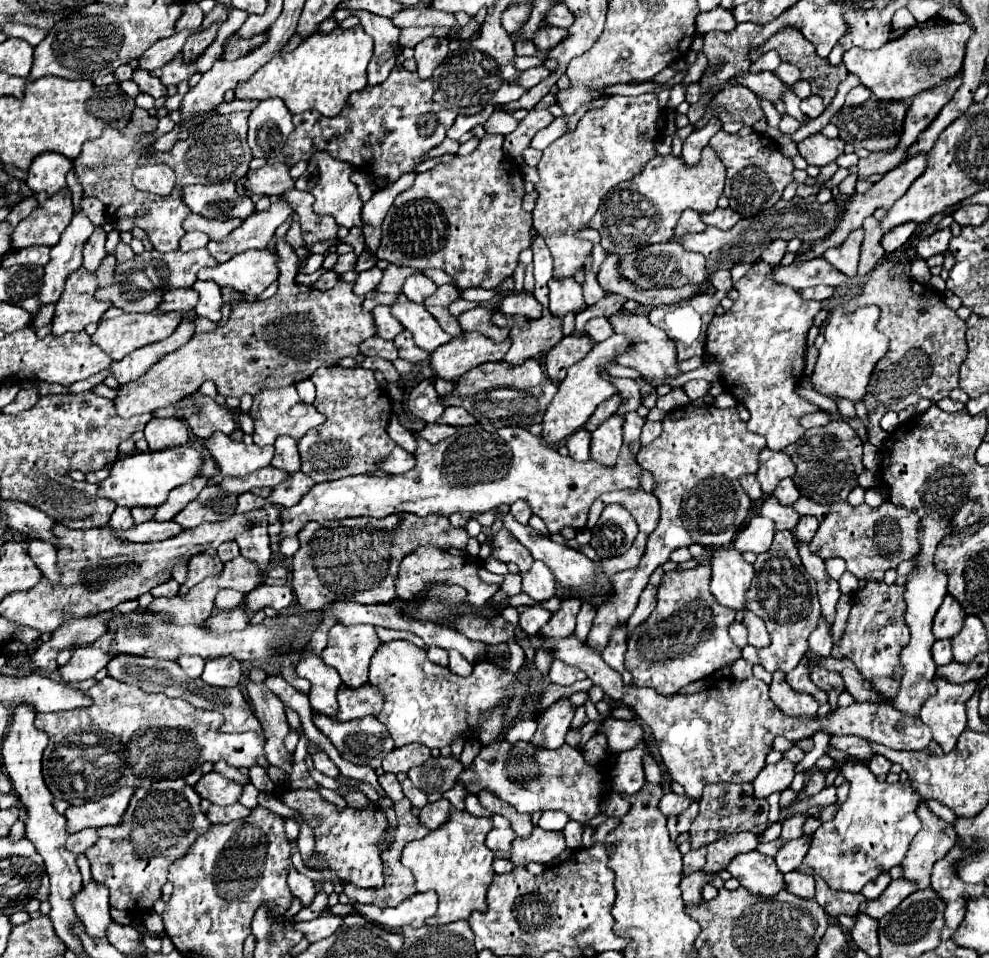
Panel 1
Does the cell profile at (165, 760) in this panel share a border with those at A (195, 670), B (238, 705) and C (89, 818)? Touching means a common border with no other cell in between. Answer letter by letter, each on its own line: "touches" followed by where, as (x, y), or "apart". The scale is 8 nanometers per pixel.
A: apart
B: touches (188, 703)
C: touches (104, 796)

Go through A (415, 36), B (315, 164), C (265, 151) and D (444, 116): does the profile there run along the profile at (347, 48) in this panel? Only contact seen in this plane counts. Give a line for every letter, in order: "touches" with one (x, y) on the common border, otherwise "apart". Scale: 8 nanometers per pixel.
A: apart
B: apart
C: touches (281, 100)
D: touches (336, 114)

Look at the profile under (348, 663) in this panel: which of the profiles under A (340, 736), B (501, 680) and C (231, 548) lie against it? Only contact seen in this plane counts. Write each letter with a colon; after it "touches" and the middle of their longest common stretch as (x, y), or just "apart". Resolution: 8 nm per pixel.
A: apart
B: touches (370, 660)
C: apart

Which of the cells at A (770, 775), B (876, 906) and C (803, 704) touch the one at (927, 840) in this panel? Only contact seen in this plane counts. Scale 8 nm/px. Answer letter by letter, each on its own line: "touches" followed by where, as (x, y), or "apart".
A: apart
B: touches (912, 880)
C: apart

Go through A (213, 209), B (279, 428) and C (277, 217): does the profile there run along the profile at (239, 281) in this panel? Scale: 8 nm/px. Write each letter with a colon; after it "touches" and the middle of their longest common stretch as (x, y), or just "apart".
A: apart
B: apart
C: touches (242, 252)

